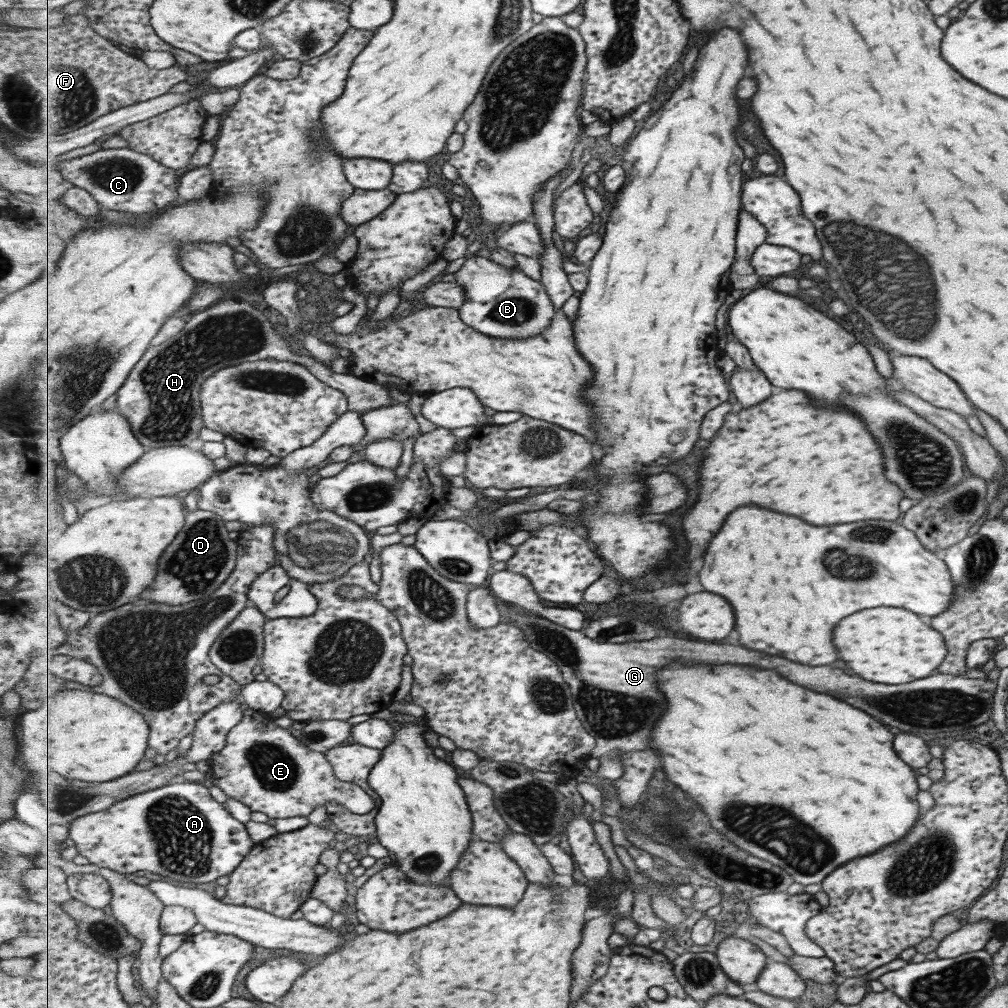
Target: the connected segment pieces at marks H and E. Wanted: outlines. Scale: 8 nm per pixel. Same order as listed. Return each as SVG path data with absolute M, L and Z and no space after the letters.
M229 298L189 316L184 330L169 338L168 347L167 344L152 345L145 352L125 381L121 394L117 394L117 411L132 423L133 434L141 438L143 446L151 449L187 447L189 442L200 438L201 429L205 428L200 400L205 381L218 370L263 359L291 361L308 367L321 381L348 395L349 411L365 414L377 408L394 406L396 402L389 395L387 386L363 380L351 372L333 372L329 364L301 354L275 330L259 308L249 302Z
M245 709L243 720L229 732L227 736L227 746L225 746L224 750L221 750L218 754L215 754L210 763L211 763L211 779L209 782L215 786L218 786L222 791L227 794L227 796L231 796L231 798L235 800L239 800L239 802L243 802L252 808L255 812L265 813L269 815L270 818L301 818L304 820L317 808L319 805L327 804L327 802L335 802L341 803L347 807L347 809L351 810L351 812L355 814L364 815L371 811L376 811L379 807L379 799L368 789L364 789L360 784L351 781L341 780L336 775L335 767L333 767L333 763L329 761L329 759L325 756L323 752L316 752L311 748L308 748L305 744L302 744L300 740L297 738L297 734L293 732L291 728L280 728L274 722L274 716L270 713L265 713L264 711L258 711L255 709Z

